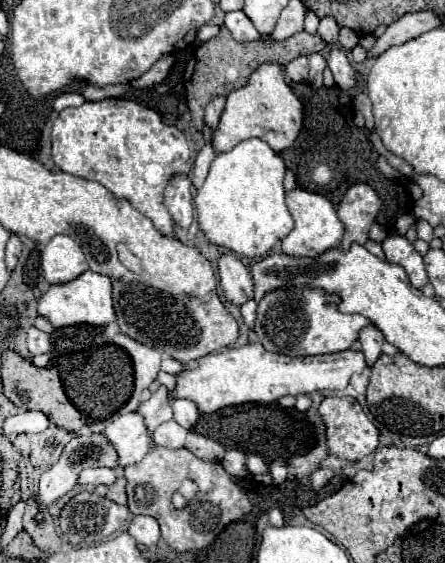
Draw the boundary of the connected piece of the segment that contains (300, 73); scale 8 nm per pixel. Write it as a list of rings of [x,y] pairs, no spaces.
[[[301,55],[301,57],[295,57],[293,61],[289,61],[285,67],[285,75],[293,83],[305,81],[307,79],[307,57]]]

